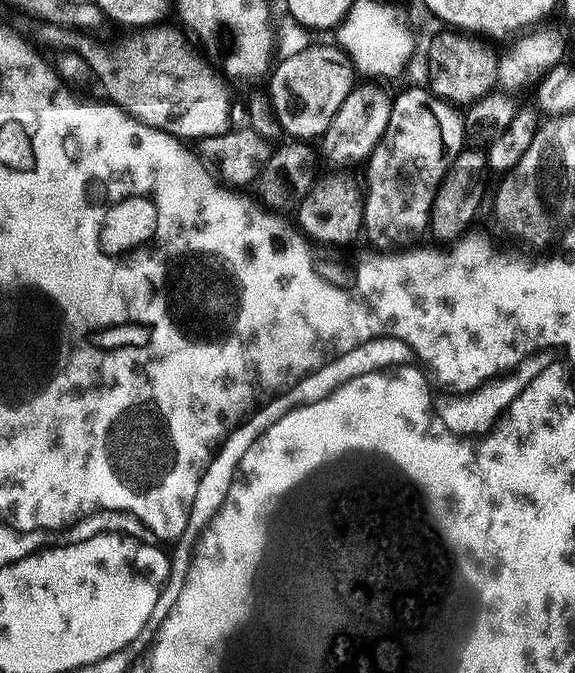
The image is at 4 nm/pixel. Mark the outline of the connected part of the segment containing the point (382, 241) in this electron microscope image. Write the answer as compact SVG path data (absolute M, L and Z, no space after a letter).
M427 87L408 88L397 96L393 95L391 102L392 109L386 122L386 130L366 161L368 185L365 183L362 188L364 205L362 232L365 237L368 235L369 242L376 247L373 248L376 250L400 250L405 246L415 245L419 241L416 239L422 234L425 235L434 194L456 155L466 148L461 109L438 98L429 92Z

